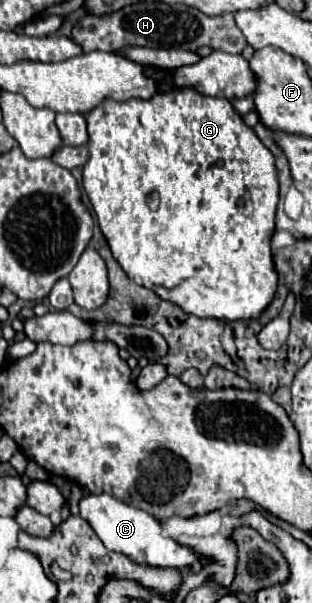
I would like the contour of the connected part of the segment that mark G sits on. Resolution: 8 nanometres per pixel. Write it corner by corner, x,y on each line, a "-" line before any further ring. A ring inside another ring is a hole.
171,88
169,92
157,92
149,100
131,98
125,102
103,100
87,114
87,132
89,132
89,160
83,166
83,188
91,200
91,206
97,214
99,226
103,236
109,242
109,248
127,276
157,292
163,300
169,300
181,306
183,312
199,316
199,318
225,318
225,320
249,320
257,318
273,300
277,290
277,272
273,268
273,254
271,254
271,236
275,232
275,208
279,202
279,183
275,158
257,138
255,130
249,128
239,112
227,98
211,98
195,88
-
155,190
161,196
161,204
157,210
149,210
145,204
145,196

